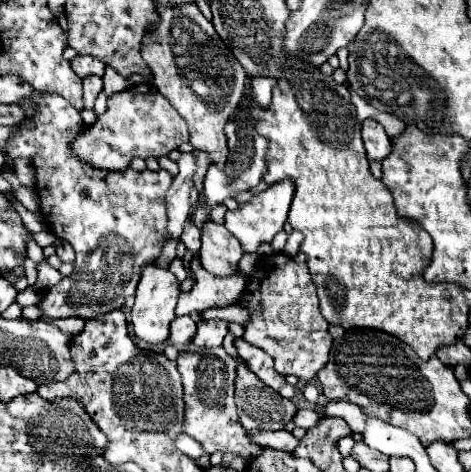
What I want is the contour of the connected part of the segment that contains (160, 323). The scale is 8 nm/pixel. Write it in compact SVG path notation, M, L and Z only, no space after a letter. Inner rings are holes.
M153 263L143 267L143 275L135 291L135 305L131 307L131 325L137 339L151 345L167 341L169 325L175 319L175 305L177 305L179 293L181 293L179 281L169 269L159 269Z

